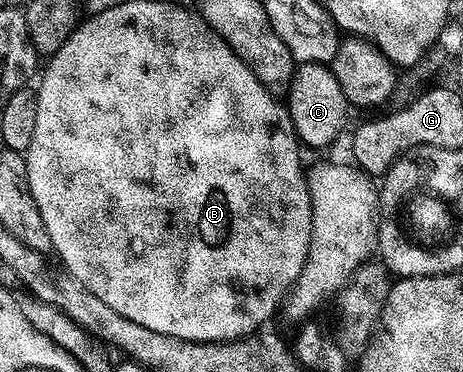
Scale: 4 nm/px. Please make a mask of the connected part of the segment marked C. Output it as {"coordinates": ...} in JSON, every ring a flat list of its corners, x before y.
{"coordinates":[[298,64,289,80,287,96,287,116,292,132,302,146,310,145,313,149,321,149,340,135,341,128,345,125,347,102,329,65]]}

